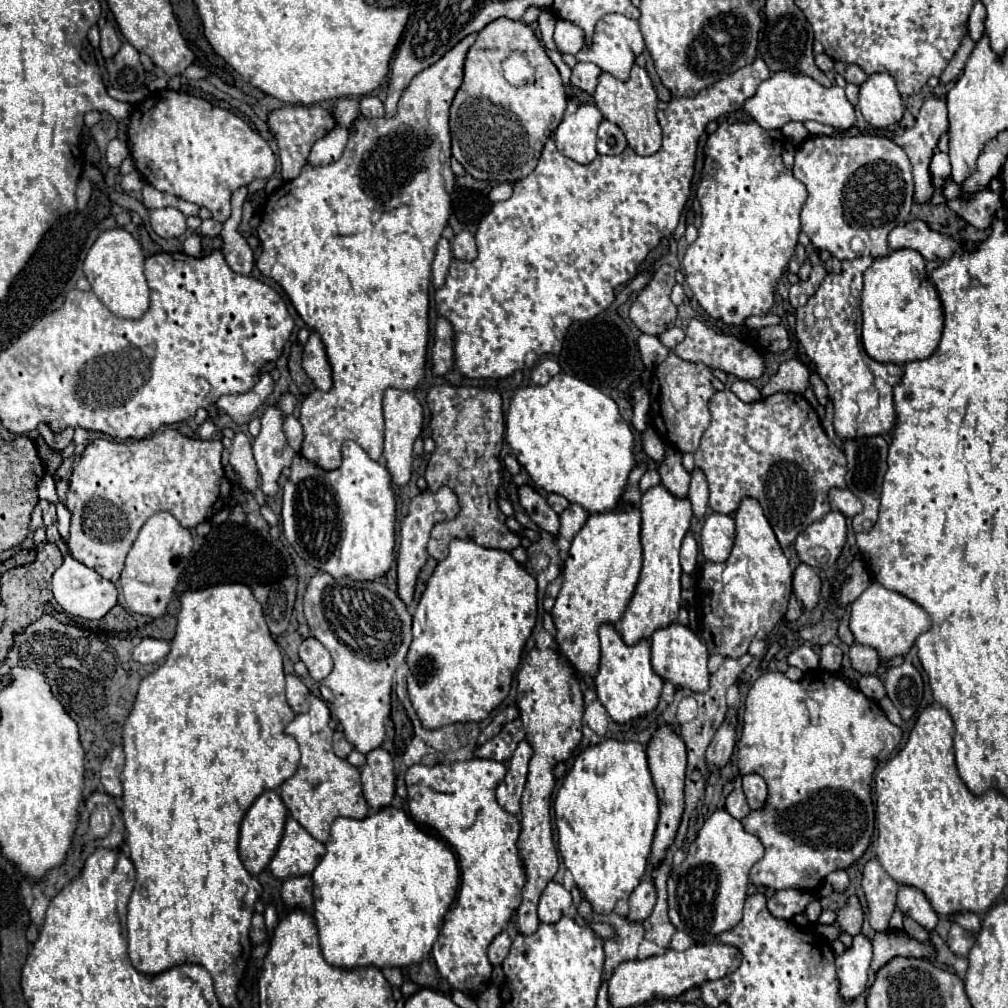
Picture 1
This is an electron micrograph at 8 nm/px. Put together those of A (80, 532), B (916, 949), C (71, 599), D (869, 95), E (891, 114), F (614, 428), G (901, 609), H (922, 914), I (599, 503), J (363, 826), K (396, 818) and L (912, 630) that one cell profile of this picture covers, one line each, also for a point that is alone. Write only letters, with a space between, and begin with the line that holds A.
A
B
C
D E
F I
G L
H
J K

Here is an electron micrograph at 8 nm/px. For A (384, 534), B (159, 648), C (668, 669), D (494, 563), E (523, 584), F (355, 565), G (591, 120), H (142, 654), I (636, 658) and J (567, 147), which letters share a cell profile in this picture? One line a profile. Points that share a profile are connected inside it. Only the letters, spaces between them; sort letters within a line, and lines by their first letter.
A F
B H
C
D E
G J
I

